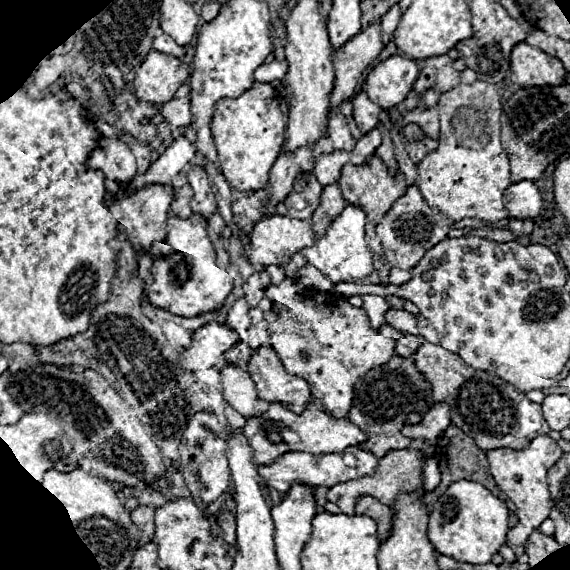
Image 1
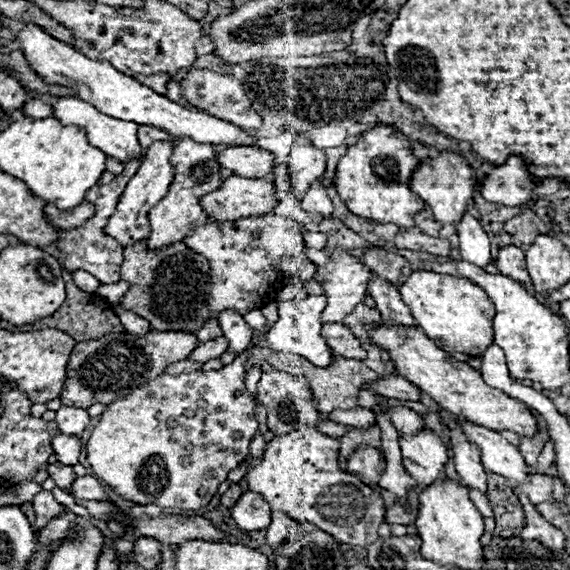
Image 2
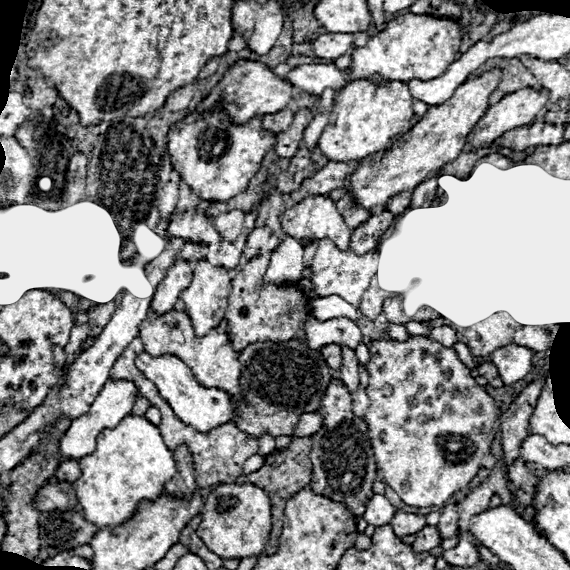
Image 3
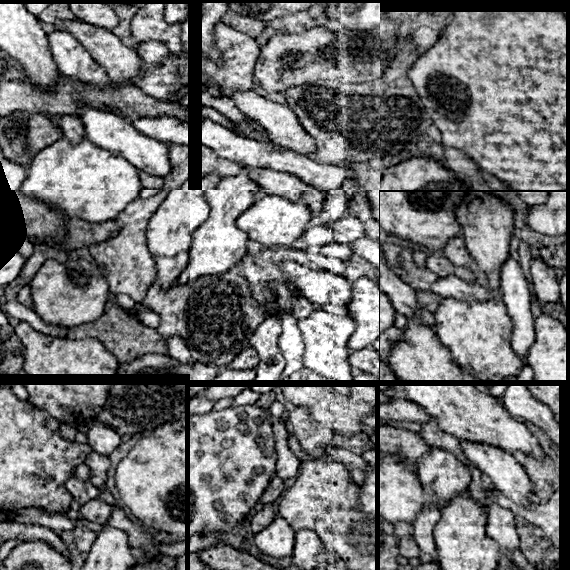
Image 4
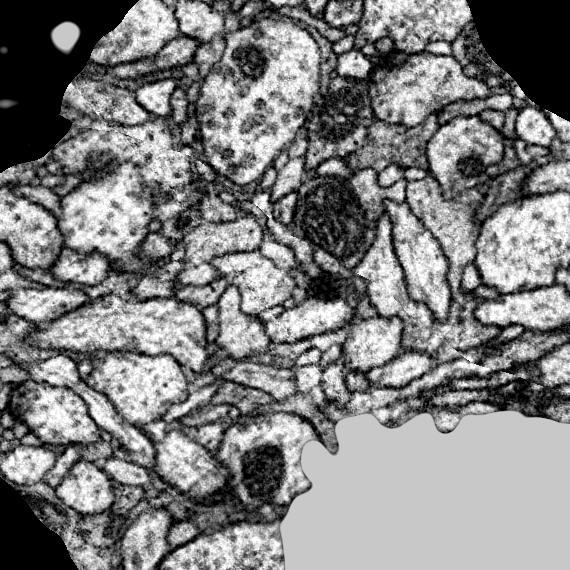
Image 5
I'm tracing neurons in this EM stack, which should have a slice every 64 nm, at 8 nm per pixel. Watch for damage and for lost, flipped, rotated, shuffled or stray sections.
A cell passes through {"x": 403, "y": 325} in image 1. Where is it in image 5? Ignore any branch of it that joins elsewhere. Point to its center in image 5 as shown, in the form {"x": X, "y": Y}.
{"x": 288, "y": 177}

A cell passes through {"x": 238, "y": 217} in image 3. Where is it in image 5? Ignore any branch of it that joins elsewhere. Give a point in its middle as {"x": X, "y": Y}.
{"x": 307, "y": 378}

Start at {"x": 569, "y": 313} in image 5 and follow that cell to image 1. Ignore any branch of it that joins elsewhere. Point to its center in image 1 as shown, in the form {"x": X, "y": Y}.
{"x": 292, "y": 518}

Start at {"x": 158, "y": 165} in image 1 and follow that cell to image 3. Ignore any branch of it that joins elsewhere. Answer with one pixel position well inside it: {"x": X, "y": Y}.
{"x": 310, "y": 78}

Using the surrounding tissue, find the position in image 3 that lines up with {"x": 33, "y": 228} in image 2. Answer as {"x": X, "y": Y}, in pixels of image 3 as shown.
{"x": 185, "y": 502}

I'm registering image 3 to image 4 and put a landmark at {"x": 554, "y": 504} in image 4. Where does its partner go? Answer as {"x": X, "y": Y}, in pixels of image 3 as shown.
{"x": 542, "y": 79}

